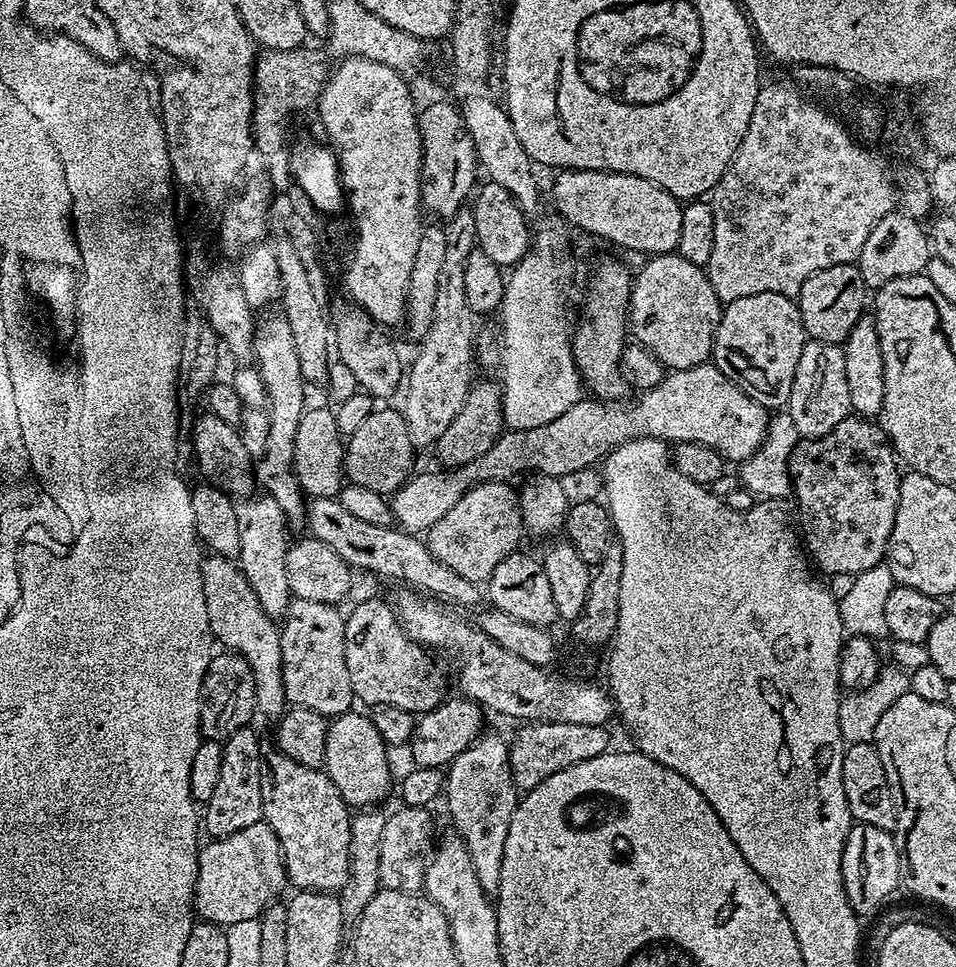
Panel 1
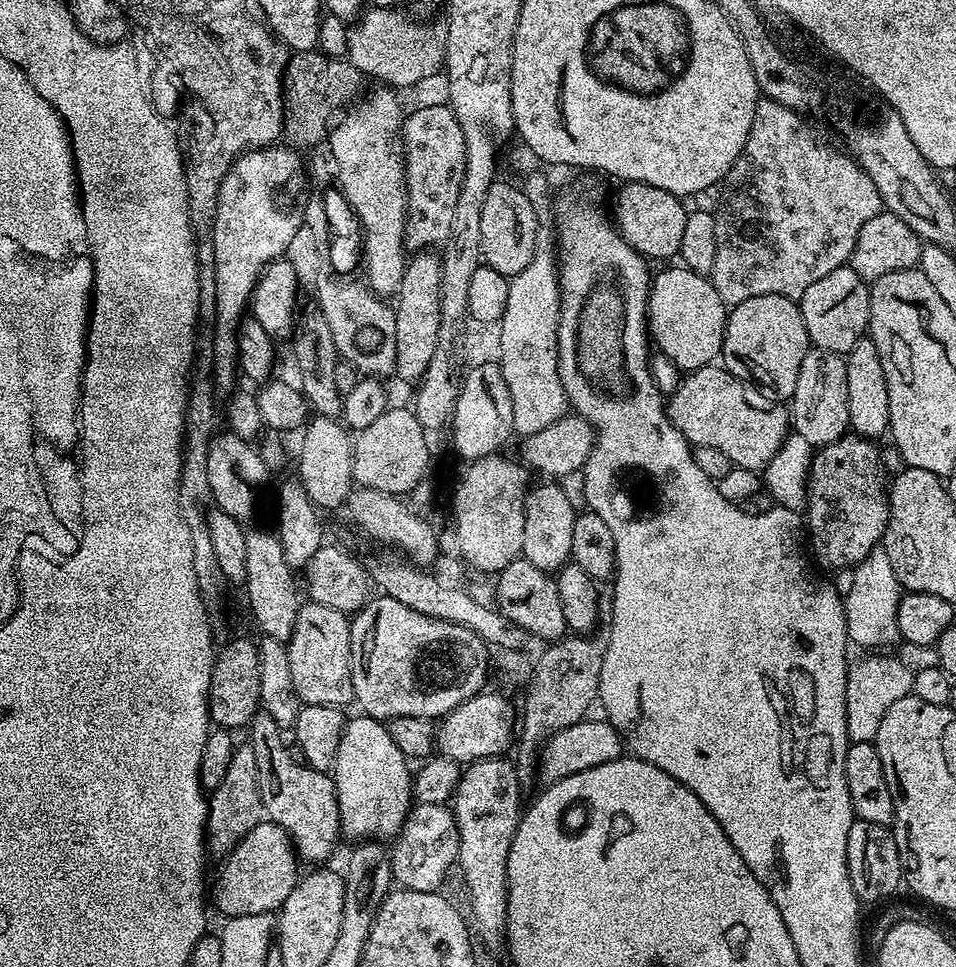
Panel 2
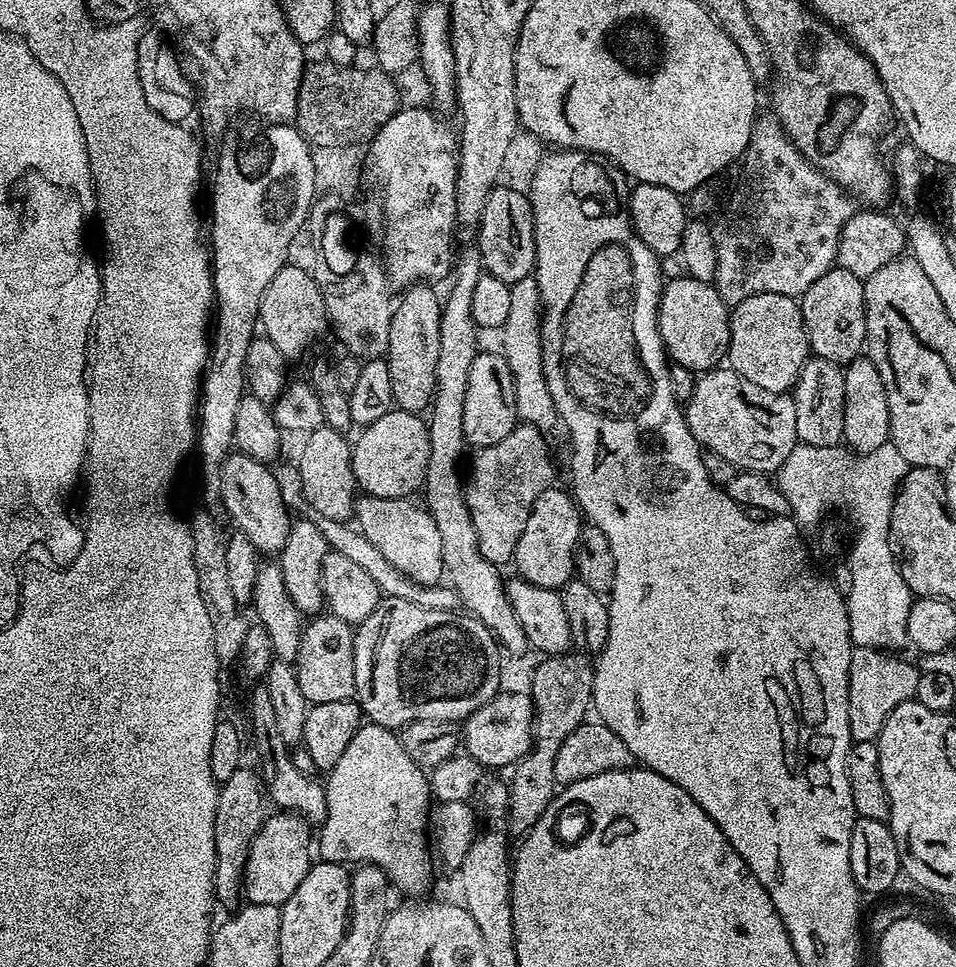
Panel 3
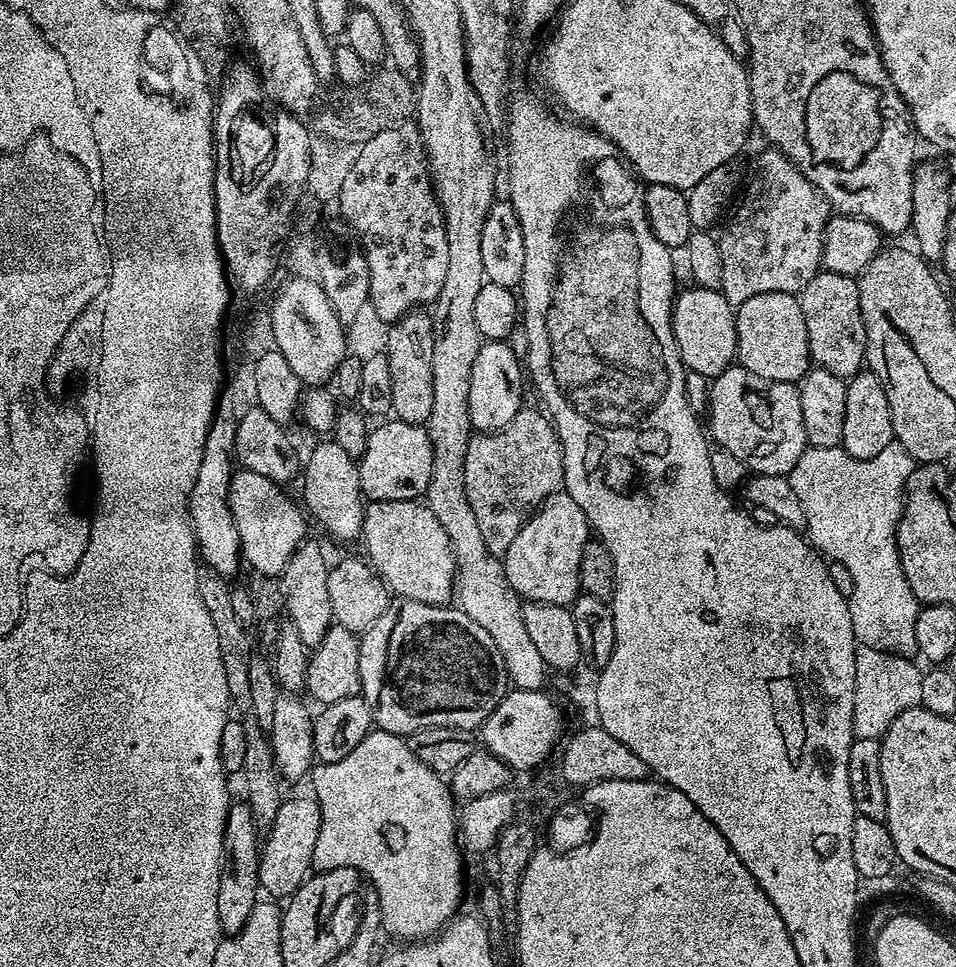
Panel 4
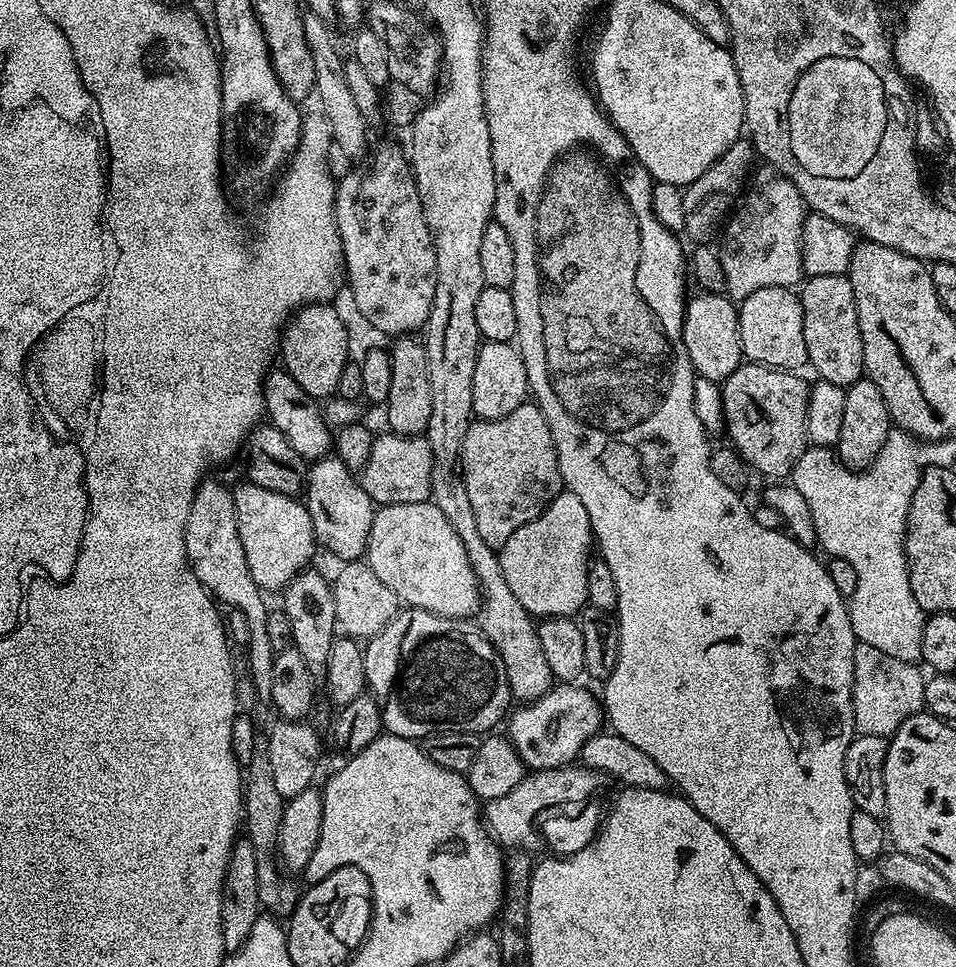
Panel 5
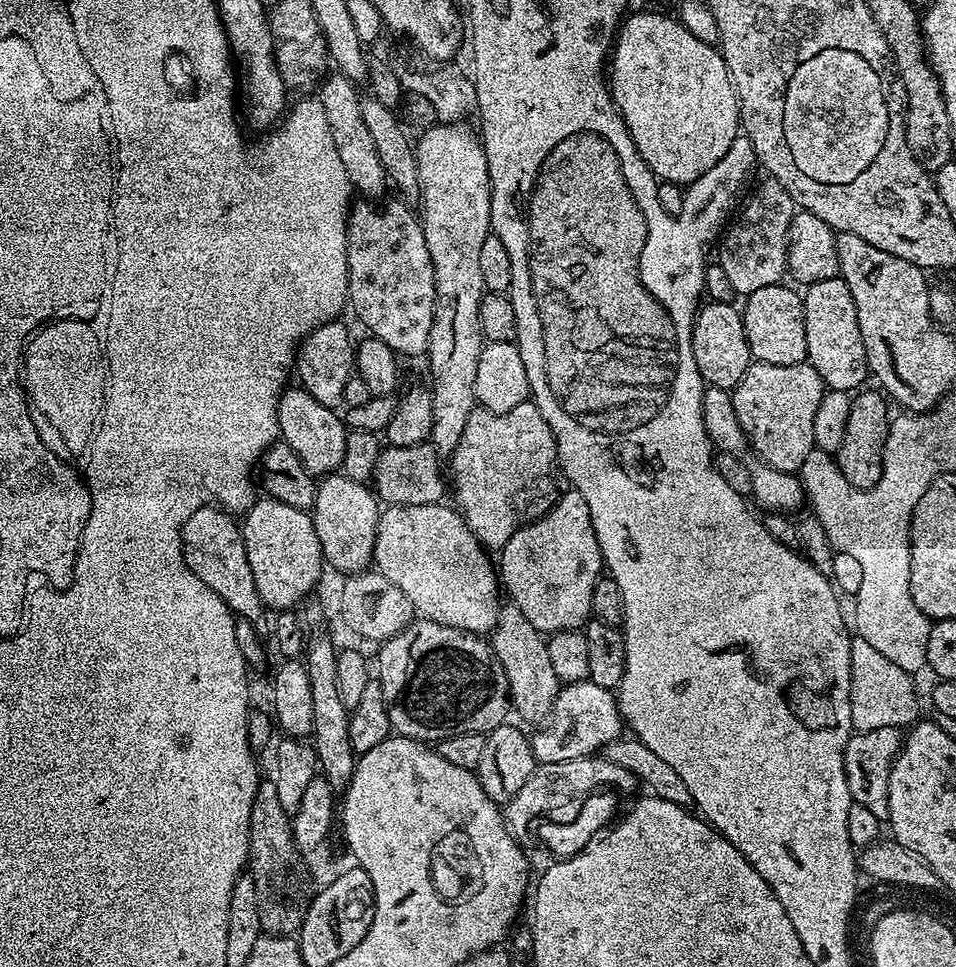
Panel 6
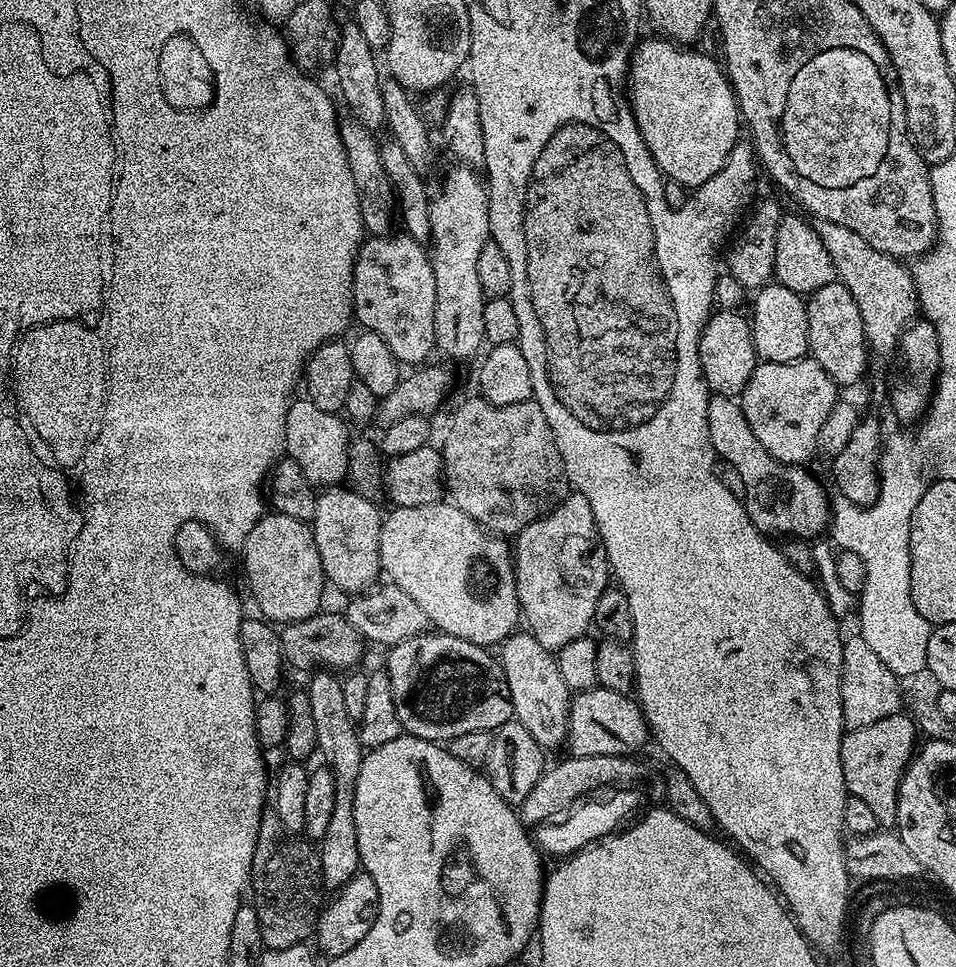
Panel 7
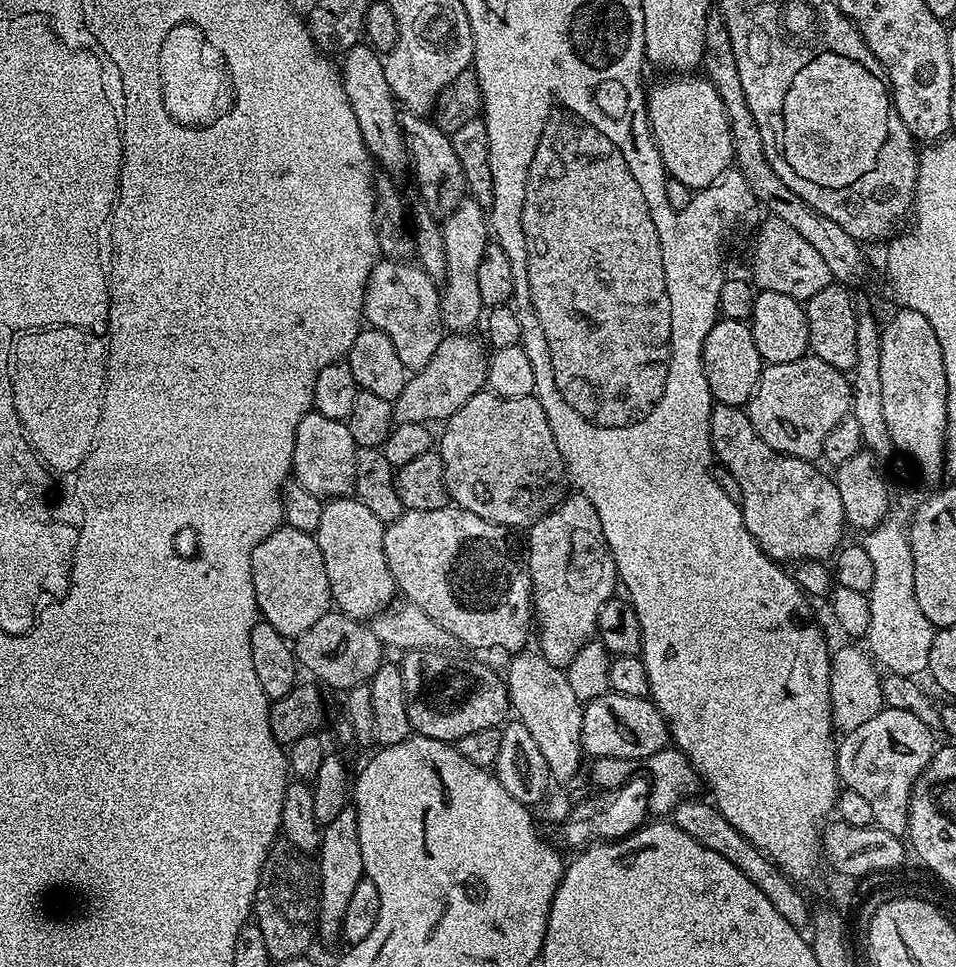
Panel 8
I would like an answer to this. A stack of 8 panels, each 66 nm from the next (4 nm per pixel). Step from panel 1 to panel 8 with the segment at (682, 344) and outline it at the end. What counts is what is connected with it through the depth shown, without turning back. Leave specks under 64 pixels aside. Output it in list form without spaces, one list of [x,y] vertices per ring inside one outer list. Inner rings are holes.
[[[723,318],[717,319],[710,334],[706,334],[706,342],[702,346],[702,366],[713,401],[735,408],[747,405],[766,367],[758,354],[758,346],[754,346],[751,327],[742,320]]]

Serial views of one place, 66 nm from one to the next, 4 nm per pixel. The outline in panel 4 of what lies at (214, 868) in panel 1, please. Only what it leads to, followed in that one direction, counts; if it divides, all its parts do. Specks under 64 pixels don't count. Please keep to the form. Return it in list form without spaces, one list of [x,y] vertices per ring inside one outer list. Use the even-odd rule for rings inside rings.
[[[289,795],[282,800],[271,828],[267,829],[260,853],[260,887],[269,897],[293,896],[308,879],[313,871],[314,846],[318,842],[318,826],[321,822],[320,807],[311,795]]]

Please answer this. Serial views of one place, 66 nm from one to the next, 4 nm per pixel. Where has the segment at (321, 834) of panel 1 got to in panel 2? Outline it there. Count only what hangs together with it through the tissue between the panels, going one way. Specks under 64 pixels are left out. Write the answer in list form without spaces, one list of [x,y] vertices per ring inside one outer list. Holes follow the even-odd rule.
[[[256,712],[246,735],[247,743],[254,750],[254,762],[258,766],[258,790],[264,816],[288,832],[301,861],[309,860],[312,866],[328,862],[336,843],[342,840],[340,797],[336,795],[335,779],[297,759],[290,744],[288,749],[284,741],[285,733],[280,724],[268,712]]]

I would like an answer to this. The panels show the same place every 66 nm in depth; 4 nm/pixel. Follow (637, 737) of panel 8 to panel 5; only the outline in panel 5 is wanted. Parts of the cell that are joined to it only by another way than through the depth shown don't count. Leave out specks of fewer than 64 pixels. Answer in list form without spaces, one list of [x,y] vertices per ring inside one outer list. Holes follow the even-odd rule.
[[[576,682],[557,683],[537,700],[521,703],[520,709],[507,717],[507,738],[514,750],[518,750],[525,769],[541,772],[571,765],[579,757],[584,743],[601,731],[601,701],[580,686]]]

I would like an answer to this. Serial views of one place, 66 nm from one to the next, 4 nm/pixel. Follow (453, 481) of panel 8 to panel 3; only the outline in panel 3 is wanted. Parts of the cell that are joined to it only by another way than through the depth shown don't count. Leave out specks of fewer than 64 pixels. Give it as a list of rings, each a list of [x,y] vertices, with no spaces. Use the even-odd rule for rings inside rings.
[[[517,423],[514,430],[510,430],[510,434],[506,434],[506,438],[502,438],[502,442],[494,442],[494,446],[486,446],[485,448],[475,449],[474,455],[476,457],[472,460],[472,469],[467,469],[466,483],[464,486],[464,497],[468,503],[470,510],[470,518],[474,522],[474,530],[478,534],[478,546],[482,550],[482,554],[486,559],[497,566],[504,566],[504,563],[511,561],[516,554],[516,547],[518,546],[518,538],[522,538],[522,530],[526,530],[526,518],[530,518],[530,510],[534,506],[534,502],[538,498],[538,494],[542,494],[542,490],[553,487],[554,480],[552,480],[552,452],[548,449],[548,440],[543,436],[545,434],[539,427],[528,423]]]

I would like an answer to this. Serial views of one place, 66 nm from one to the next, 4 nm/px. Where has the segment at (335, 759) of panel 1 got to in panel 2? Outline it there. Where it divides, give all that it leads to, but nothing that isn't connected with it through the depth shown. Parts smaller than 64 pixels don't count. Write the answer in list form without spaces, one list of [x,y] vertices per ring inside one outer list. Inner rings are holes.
[[[356,714],[345,723],[334,769],[336,795],[340,797],[340,826],[345,837],[353,836],[356,842],[365,838],[384,842],[387,836],[399,837],[414,807],[413,773],[410,768],[408,772],[408,764],[409,757],[394,746],[387,723],[363,714]]]

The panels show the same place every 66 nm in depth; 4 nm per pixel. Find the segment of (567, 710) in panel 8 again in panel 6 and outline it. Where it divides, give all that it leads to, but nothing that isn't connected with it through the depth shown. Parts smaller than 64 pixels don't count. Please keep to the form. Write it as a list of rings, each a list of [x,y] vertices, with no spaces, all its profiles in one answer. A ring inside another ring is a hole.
[[[511,602],[505,603],[500,609],[500,617],[490,633],[490,643],[502,670],[506,674],[508,695],[511,707],[532,726],[544,723],[552,714],[552,707],[557,694],[561,690],[558,674],[554,674],[554,665],[550,662],[550,650],[547,639],[526,619],[526,614],[518,610]]]

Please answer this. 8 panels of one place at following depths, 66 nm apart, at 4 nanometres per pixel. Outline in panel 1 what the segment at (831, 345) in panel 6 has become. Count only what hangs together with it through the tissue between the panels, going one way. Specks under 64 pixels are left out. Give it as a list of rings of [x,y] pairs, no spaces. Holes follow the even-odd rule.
[[[839,264],[818,270],[818,274],[806,278],[798,297],[805,333],[813,340],[843,345],[850,330],[854,330],[861,316],[865,315],[864,299],[867,296],[869,299],[870,289],[856,264]]]

